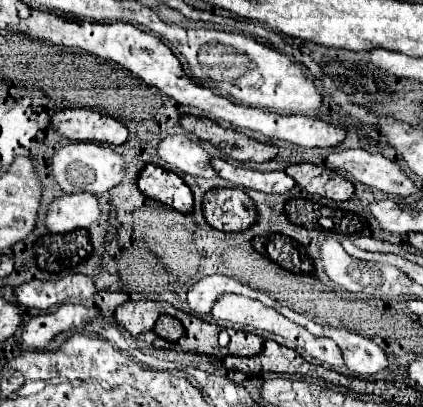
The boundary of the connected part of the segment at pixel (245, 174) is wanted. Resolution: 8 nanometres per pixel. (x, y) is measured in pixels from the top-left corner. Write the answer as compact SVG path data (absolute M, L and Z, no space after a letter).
M212 159L210 161L214 169L218 169L218 175L226 181L232 181L238 187L248 187L264 193L286 193L288 189L294 187L294 179L288 177L284 171L272 171L272 173L262 173L254 169L244 169L244 167L234 167L228 161L222 159Z

